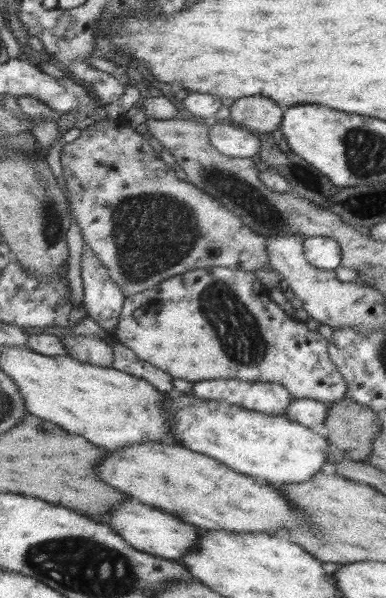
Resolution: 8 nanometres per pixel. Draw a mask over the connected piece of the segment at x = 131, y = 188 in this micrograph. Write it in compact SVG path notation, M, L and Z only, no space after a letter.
M106 117L81 130L81 136L79 138L63 146L60 162L65 180L65 188L70 193L69 200L70 208L73 209L72 215L75 217L77 225L81 228L84 243L98 254L99 260L110 271L110 278L124 290L127 296L153 289L154 286L161 284L161 282L196 269L223 266L230 267L231 269L257 272L259 269L265 267L271 268L269 242L267 238L258 234L256 230L247 227L242 222L242 219L234 214L234 211L227 210L223 206L223 203L219 202L219 199L207 194L206 190L195 186L187 180L179 180L175 176L176 165L171 165L161 160L159 152L153 150L151 144L149 144L149 140L143 138L141 133L131 128L131 126L126 125L123 122L123 118L113 120Z

